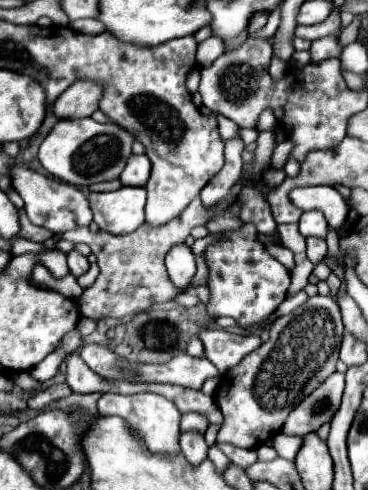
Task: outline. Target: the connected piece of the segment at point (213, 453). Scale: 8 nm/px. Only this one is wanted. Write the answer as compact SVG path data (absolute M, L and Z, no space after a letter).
M216 445L210 447L210 451L208 451L208 459L216 465L216 471L218 471L218 473L224 473L224 471L228 469L228 465L230 465L230 459L228 459Z

